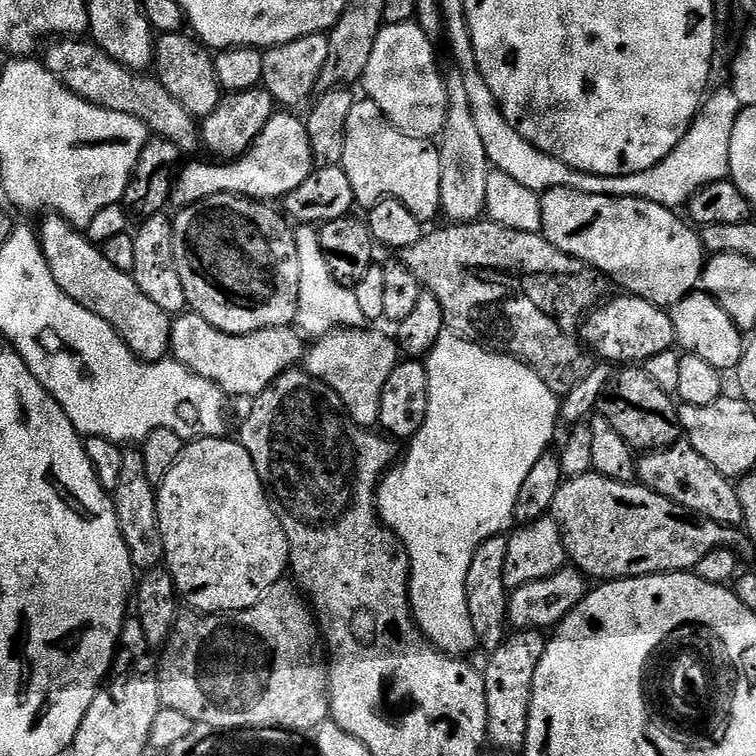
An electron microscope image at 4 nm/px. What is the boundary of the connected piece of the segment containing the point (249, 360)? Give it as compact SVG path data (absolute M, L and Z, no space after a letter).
M188 310L173 319L170 356L171 359L177 360L179 364L186 366L194 374L217 384L229 397L255 398L261 396L283 372L293 371L303 361L306 351L306 343L304 344L303 339L305 340L305 337L292 326L267 328L241 336L226 334L222 330L210 326L210 322L206 322L206 318L202 318L197 312Z

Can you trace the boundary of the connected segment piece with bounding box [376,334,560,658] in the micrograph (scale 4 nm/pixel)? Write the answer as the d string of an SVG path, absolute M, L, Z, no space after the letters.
M443 334L437 340L437 344L429 350L426 357L428 370L428 385L430 386L430 402L426 422L422 422L422 430L412 437L407 445L408 453L403 453L402 459L395 466L388 469L380 487L376 489L376 506L380 513L380 519L385 526L396 535L404 548L408 551L408 561L412 567L412 573L408 575L408 603L412 606L412 619L420 628L420 633L429 644L434 645L440 652L448 656L467 657L467 652L477 651L477 642L474 634L473 623L470 622L470 613L466 602L466 576L470 569L471 558L475 550L487 539L501 535L504 527L514 520L514 502L518 502L518 490L522 490L522 482L526 482L526 474L534 467L534 462L542 458L549 451L548 443L556 436L556 424L560 420L560 400L556 393L542 382L542 378L533 368L528 367L522 360L509 356L503 352L497 352L491 348L485 348L483 344L475 344L473 340L464 340L455 334Z

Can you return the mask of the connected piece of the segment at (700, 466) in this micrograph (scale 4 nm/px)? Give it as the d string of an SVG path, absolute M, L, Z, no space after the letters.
M687 442L643 453L636 465L636 475L639 483L649 488L651 492L670 498L689 512L695 512L697 516L705 516L708 520L719 524L740 526L744 523L742 502L738 502L733 481L727 476L718 474L718 470L710 466L710 462L706 462L706 458L702 458L702 454L698 454L698 450L694 450Z

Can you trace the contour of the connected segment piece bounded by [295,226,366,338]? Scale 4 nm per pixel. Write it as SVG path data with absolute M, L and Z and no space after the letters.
M300 226L295 229L298 246L298 270L302 270L302 278L298 282L298 314L295 327L301 333L312 338L325 336L337 328L363 328L366 321L358 306L355 291L347 284L339 284L330 274L330 266L326 266L326 258L322 254L320 234L315 227Z

